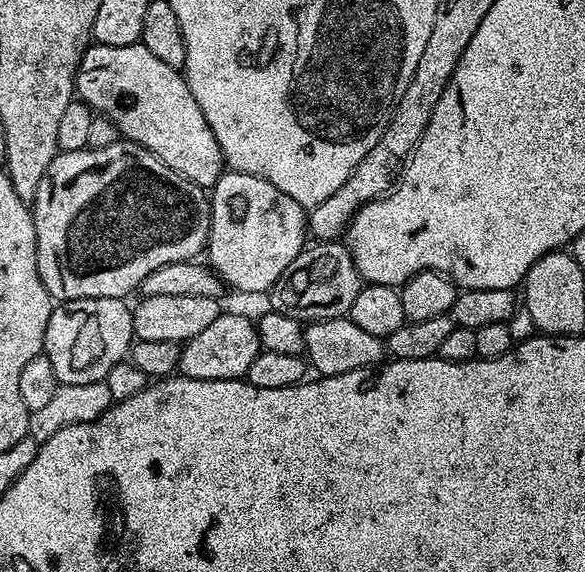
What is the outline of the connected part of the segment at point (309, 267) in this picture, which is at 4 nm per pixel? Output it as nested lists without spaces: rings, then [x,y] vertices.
[[[316,242],[305,247],[280,275],[278,282],[270,290],[270,308],[273,312],[287,314],[301,322],[347,316],[361,287],[360,272],[354,266],[347,247],[340,242]]]

